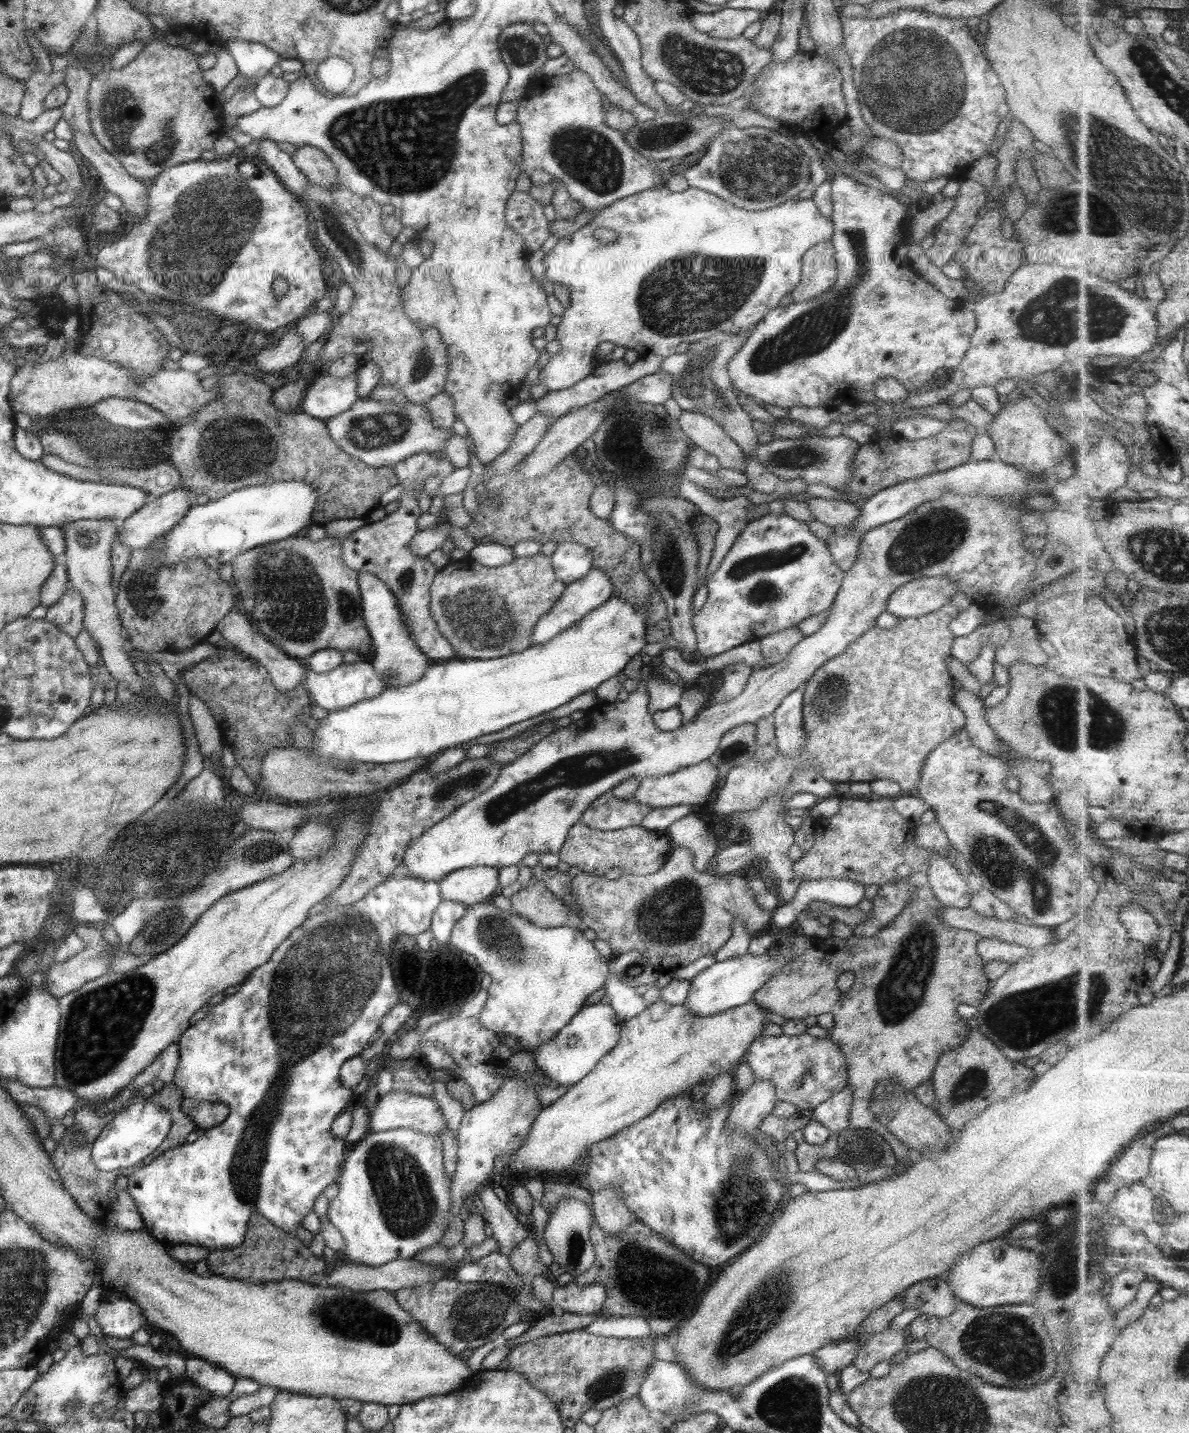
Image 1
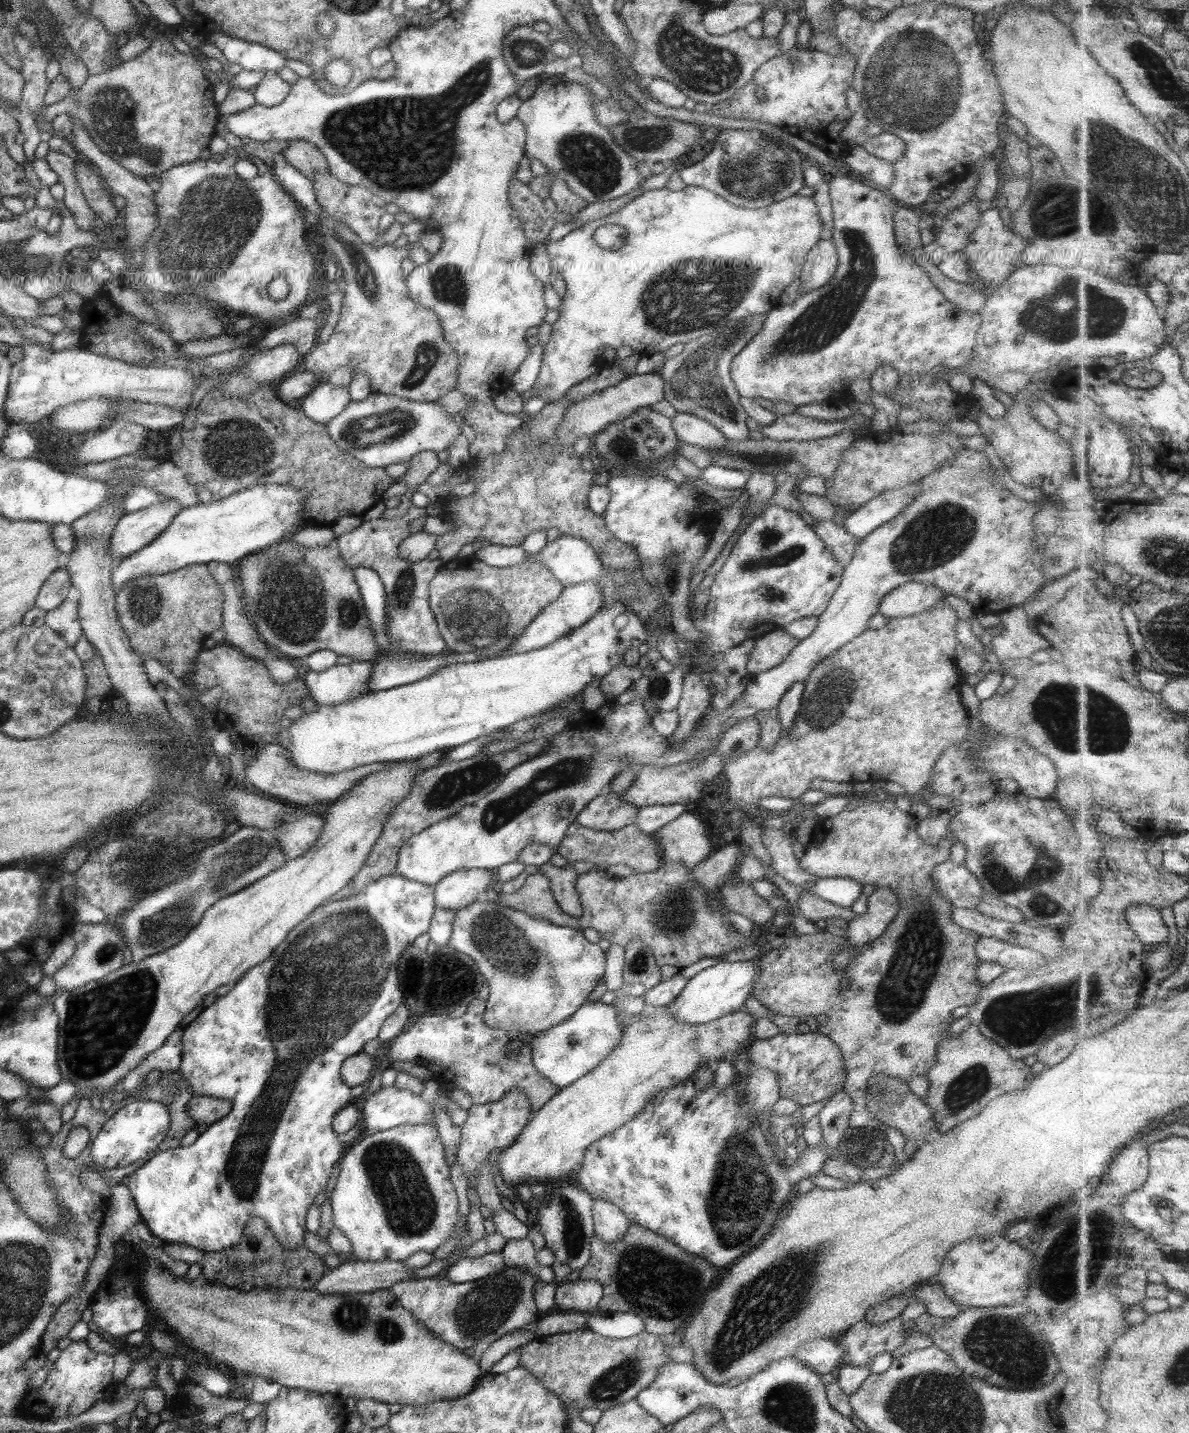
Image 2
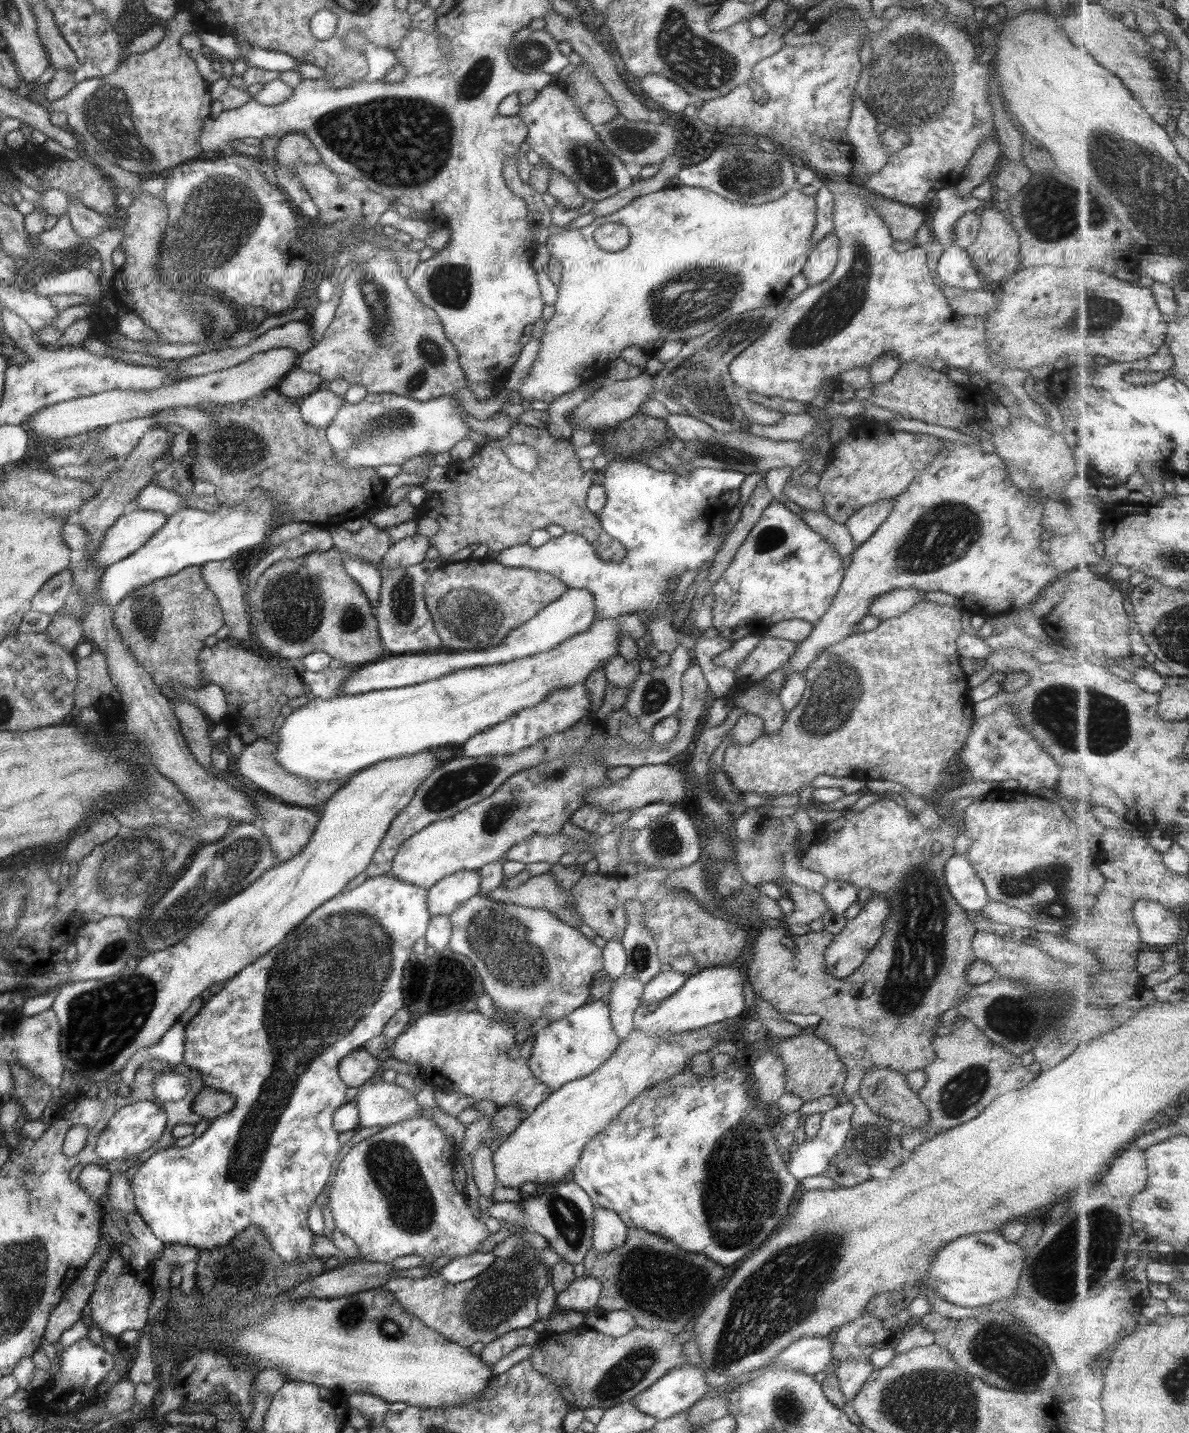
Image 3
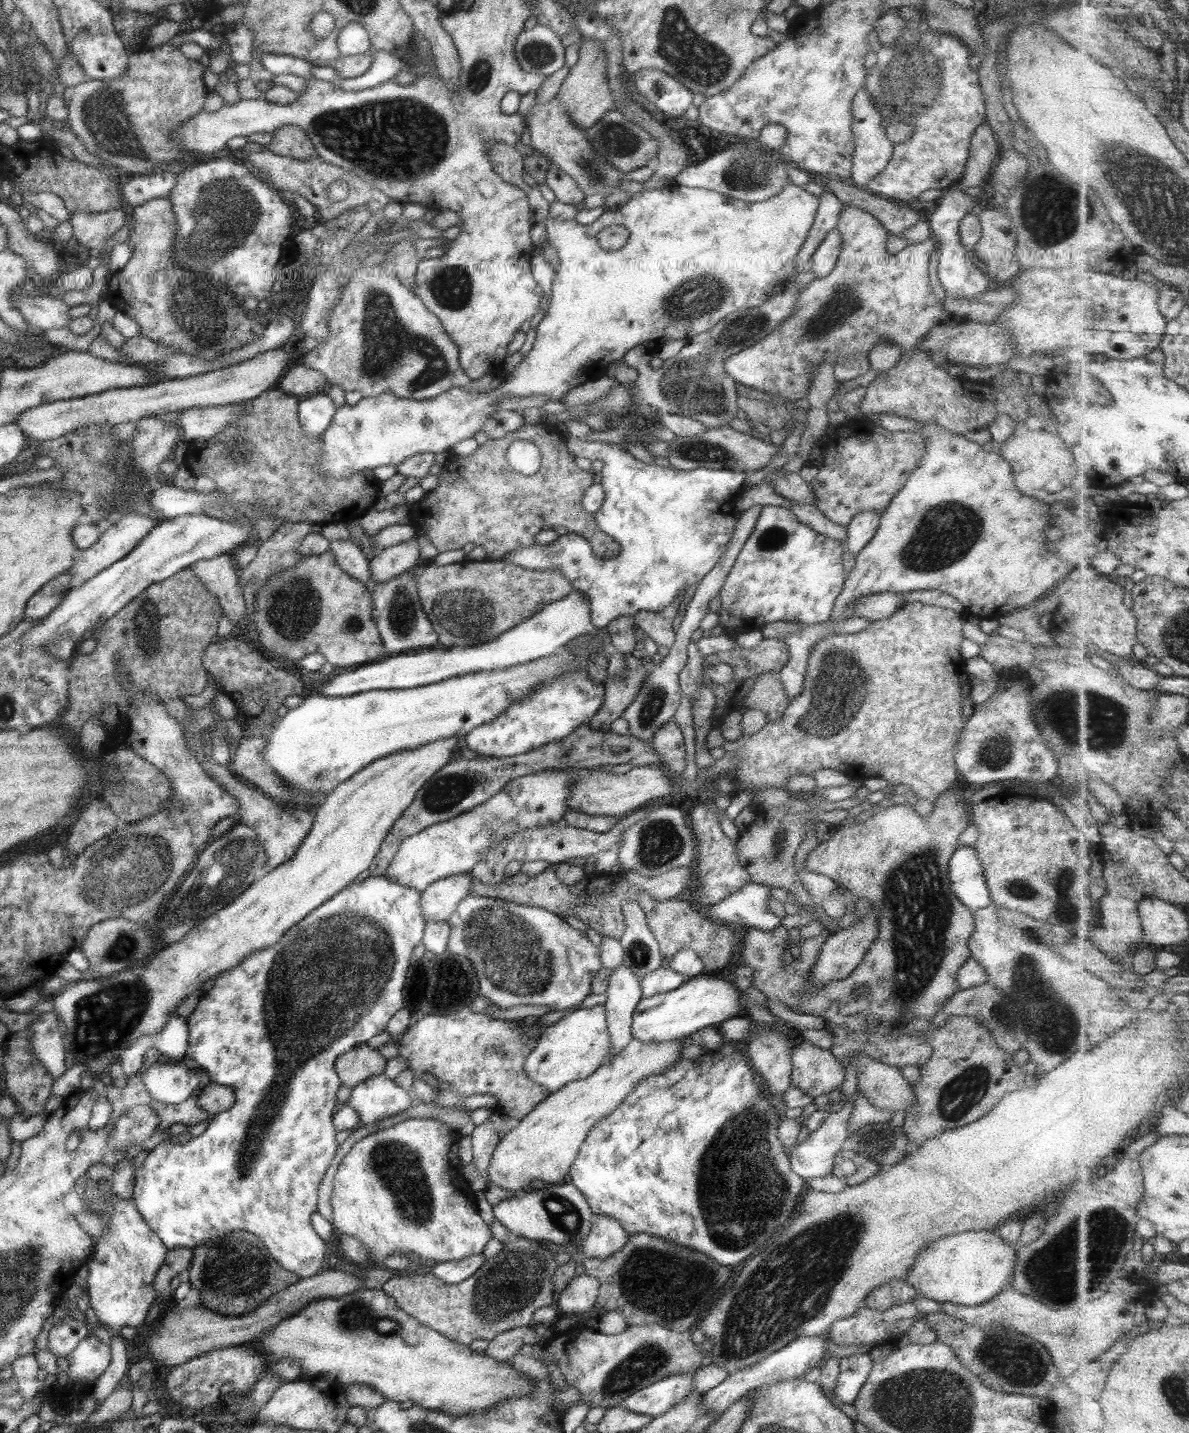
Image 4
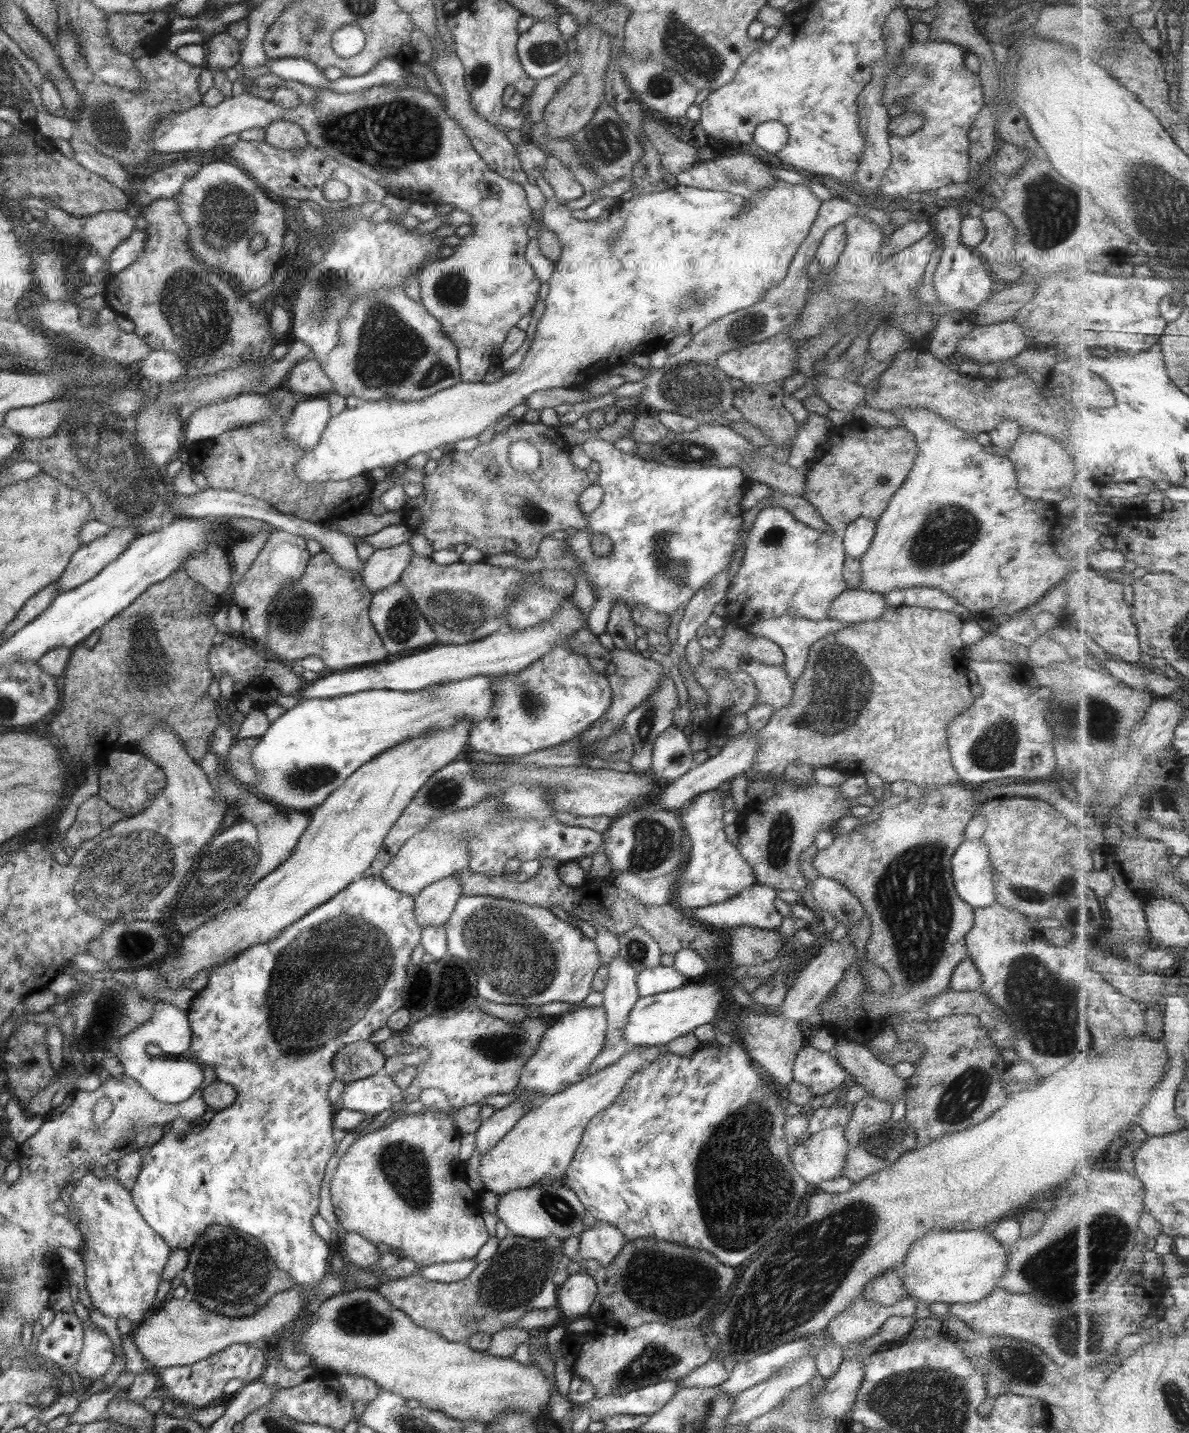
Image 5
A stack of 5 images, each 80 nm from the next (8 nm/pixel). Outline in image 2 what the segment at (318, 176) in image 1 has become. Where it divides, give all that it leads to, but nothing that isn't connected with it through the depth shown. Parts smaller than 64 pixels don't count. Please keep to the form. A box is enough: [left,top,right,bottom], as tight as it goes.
[281,140,327,179]

